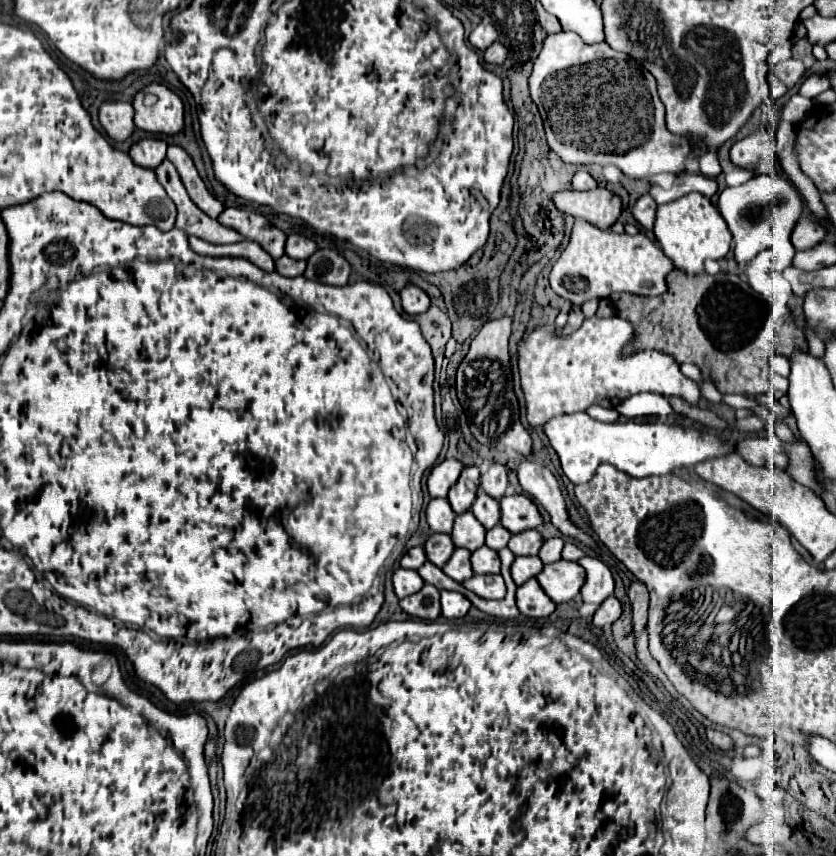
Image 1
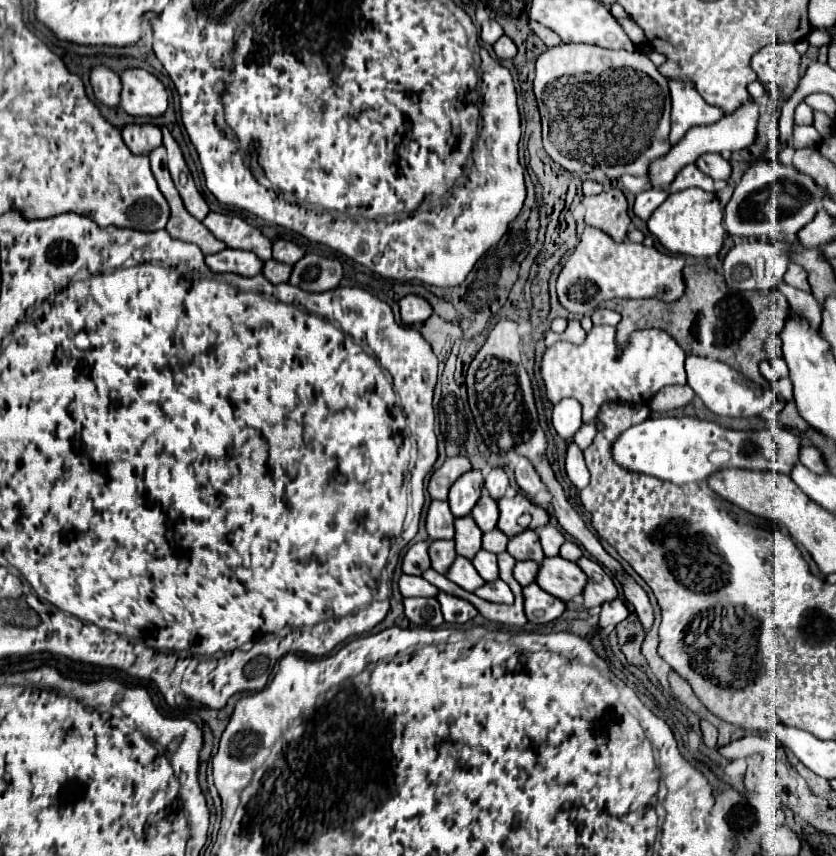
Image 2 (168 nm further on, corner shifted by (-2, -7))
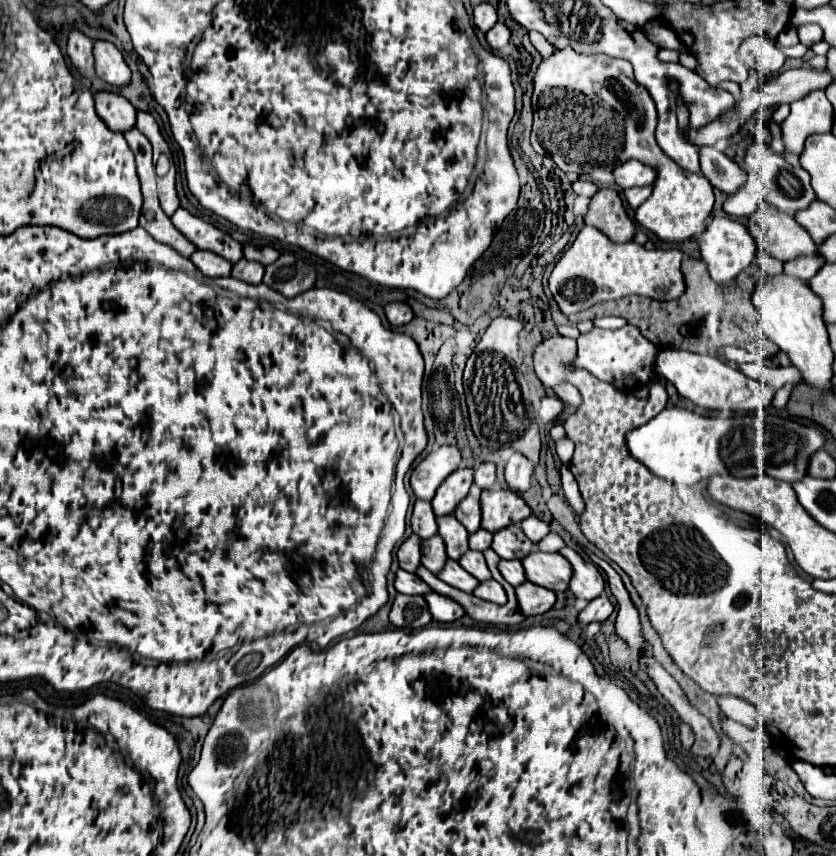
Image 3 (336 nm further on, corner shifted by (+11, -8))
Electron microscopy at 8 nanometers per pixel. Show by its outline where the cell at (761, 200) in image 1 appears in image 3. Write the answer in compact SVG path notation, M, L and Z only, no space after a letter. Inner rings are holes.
M756 142L754 146L750 146L750 150L744 158L744 168L748 170L748 182L742 186L742 190L738 194L730 196L724 202L724 210L732 218L748 218L750 214L754 214L758 210L758 204L762 200L774 204L778 210L788 212L788 214L798 212L798 210L806 208L812 200L816 200L816 192L810 186L810 174L800 166L788 164L780 154L776 154L764 142Z

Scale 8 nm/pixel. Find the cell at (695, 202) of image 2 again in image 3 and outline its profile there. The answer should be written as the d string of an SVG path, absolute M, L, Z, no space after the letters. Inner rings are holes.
M572 48L556 50L538 66L534 78L534 126L532 148L550 156L558 168L568 170L570 164L604 166L612 170L630 158L650 164L656 170L650 198L636 210L636 222L654 232L660 240L682 242L704 230L706 218L714 204L714 188L734 194L746 182L746 170L730 160L724 152L704 146L700 154L702 174L684 172L658 148L654 138L656 106L648 90L634 80L632 66L604 54L578 54Z

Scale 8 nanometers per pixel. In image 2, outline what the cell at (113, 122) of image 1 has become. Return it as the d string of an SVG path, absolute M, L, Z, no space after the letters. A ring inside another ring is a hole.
M95 67L91 71L91 85L95 91L95 99L103 105L117 109L119 107L119 91L121 91L121 79L109 71L107 67Z

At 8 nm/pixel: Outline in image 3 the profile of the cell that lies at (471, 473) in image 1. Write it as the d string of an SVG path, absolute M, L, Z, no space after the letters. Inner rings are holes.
M458 468L454 474L450 474L440 488L436 490L436 496L432 500L432 510L436 516L446 516L456 510L456 506L464 500L472 486L472 470L470 468Z

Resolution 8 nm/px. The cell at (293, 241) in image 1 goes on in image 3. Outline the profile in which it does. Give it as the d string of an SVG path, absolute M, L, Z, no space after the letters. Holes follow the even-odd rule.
M248 244L248 246L244 246L244 258L246 260L254 260L254 262L260 262L260 264L264 264L264 266L268 266L268 264L272 264L276 258L278 258L278 252L272 248L272 246L254 246L252 244Z

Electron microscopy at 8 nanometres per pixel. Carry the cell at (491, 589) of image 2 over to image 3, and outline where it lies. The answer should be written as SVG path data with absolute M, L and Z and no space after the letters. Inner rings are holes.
M486 580L486 582L482 582L482 584L474 590L474 594L476 594L478 598L488 600L488 602L494 602L494 604L506 604L506 598L494 598L494 596L506 596L504 588L502 588L496 580Z

